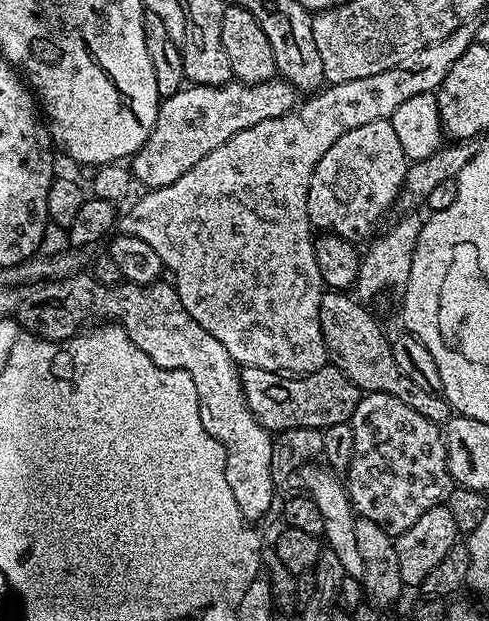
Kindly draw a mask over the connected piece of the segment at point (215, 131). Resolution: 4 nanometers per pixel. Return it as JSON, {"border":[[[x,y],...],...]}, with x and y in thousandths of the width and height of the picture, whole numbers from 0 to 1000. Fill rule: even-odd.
{"border":[[[564,124],[546,134],[493,134],[474,130],[454,134],[448,140],[429,140],[427,137],[382,137],[374,145],[339,155],[327,164],[321,195],[313,201],[313,214],[288,233],[288,240],[278,243],[264,258],[268,279],[278,296],[294,295],[294,303],[315,304],[354,298],[362,285],[378,285],[411,253],[436,246],[444,233],[460,233],[476,214],[493,208],[509,208],[509,201],[526,201],[526,195],[542,195],[558,188],[575,188],[591,182],[607,166],[607,148],[603,142],[581,134],[577,127]]]}

